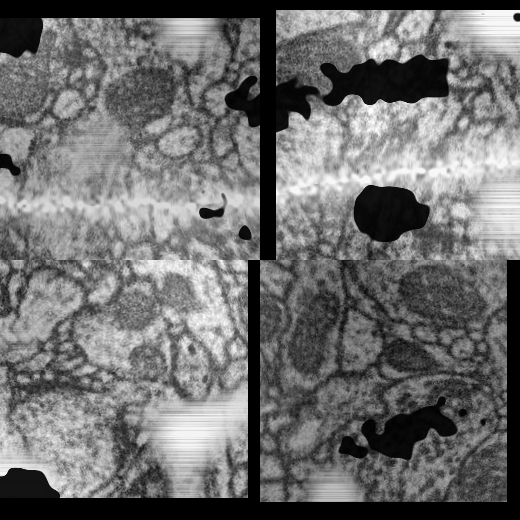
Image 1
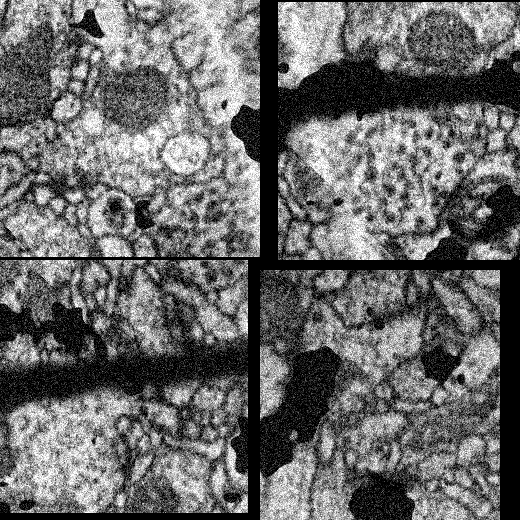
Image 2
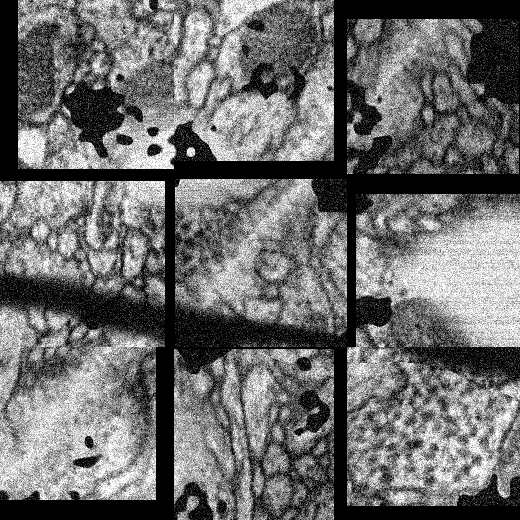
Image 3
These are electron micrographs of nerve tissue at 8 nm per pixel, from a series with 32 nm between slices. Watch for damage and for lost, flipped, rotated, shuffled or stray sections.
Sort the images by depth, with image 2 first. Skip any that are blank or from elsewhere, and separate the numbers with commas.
2, 1, 3

